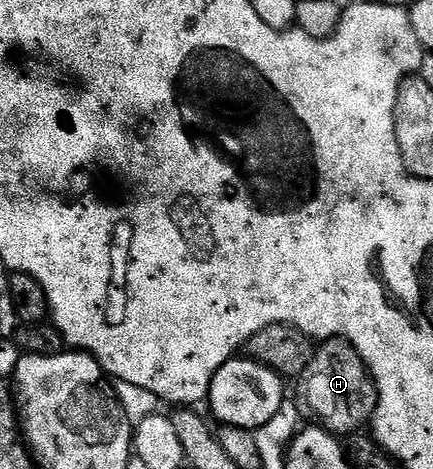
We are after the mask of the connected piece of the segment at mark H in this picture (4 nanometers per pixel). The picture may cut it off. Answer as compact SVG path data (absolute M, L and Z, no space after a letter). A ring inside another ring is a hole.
M325 340L314 349L313 359L296 379L295 401L304 417L334 436L356 434L370 421L377 407L377 385L353 346L340 340Z

